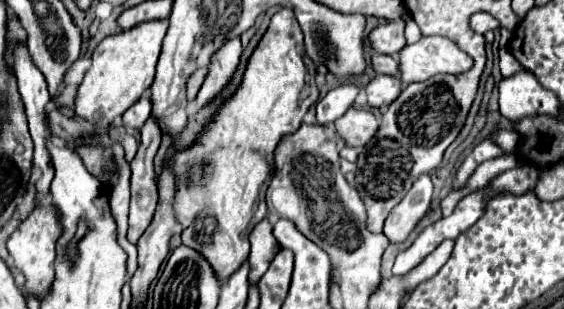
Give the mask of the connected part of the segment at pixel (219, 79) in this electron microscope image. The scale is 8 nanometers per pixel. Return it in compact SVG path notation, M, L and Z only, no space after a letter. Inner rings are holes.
M232 37L232 41L228 41L228 45L224 45L224 49L220 49L220 53L216 53L216 57L212 57L204 83L196 95L198 107L212 101L220 93L220 89L228 83L228 79L236 71L240 53L242 53L242 41L240 41L240 37Z

